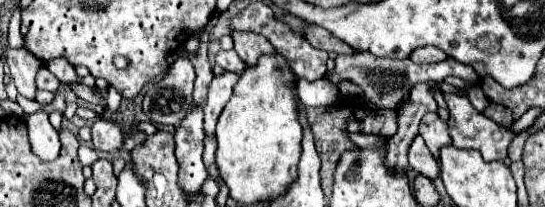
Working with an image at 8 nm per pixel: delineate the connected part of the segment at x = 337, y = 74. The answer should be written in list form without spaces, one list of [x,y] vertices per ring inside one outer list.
[[[354,53],[354,55],[338,55],[336,57],[336,69],[332,75],[326,75],[332,83],[340,83],[342,79],[350,79],[354,81],[358,87],[362,87],[366,101],[370,103],[372,109],[396,109],[396,105],[400,103],[402,95],[406,95],[416,83],[422,81],[430,81],[430,83],[442,83],[448,75],[454,77],[462,77],[466,81],[476,83],[480,77],[474,69],[470,69],[470,65],[458,63],[454,59],[444,59],[438,63],[430,63],[430,65],[416,65],[410,59],[402,59],[402,61],[394,61],[394,59],[378,59],[370,53]]]

